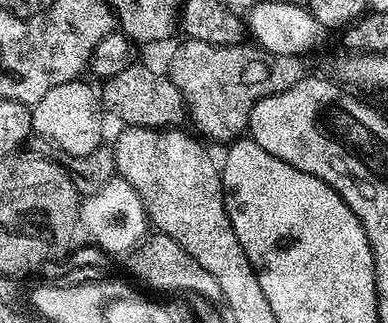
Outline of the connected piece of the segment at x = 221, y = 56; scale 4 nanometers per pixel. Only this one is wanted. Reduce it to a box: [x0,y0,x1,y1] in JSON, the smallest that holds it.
[168,38,304,144]

